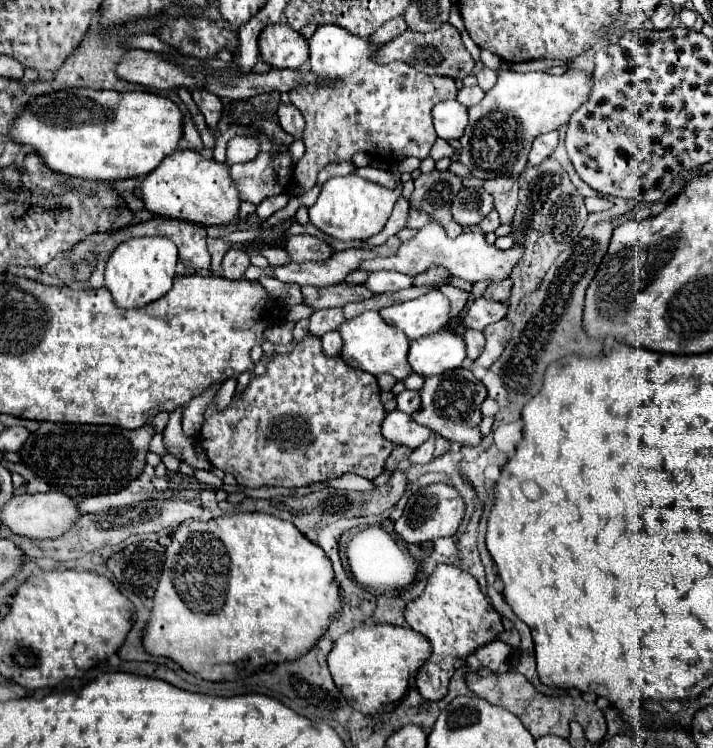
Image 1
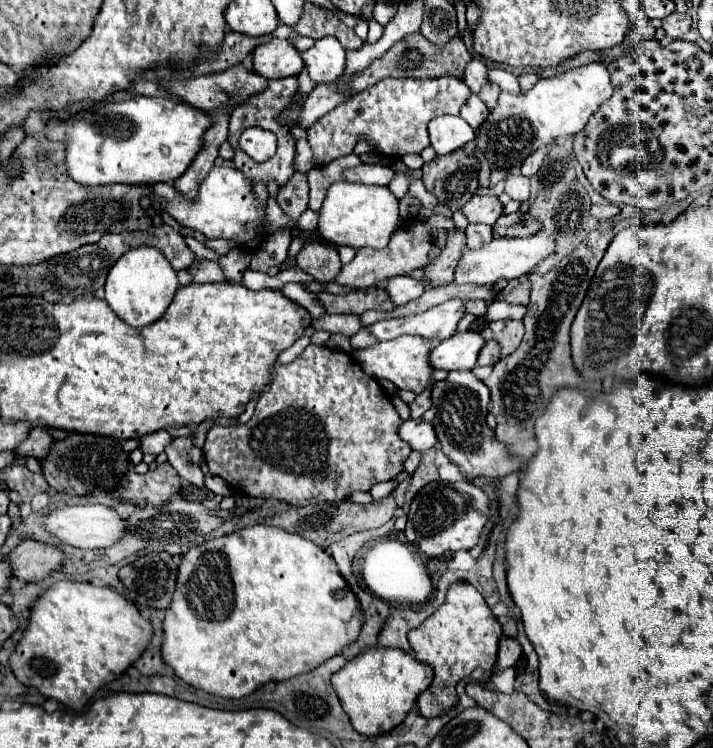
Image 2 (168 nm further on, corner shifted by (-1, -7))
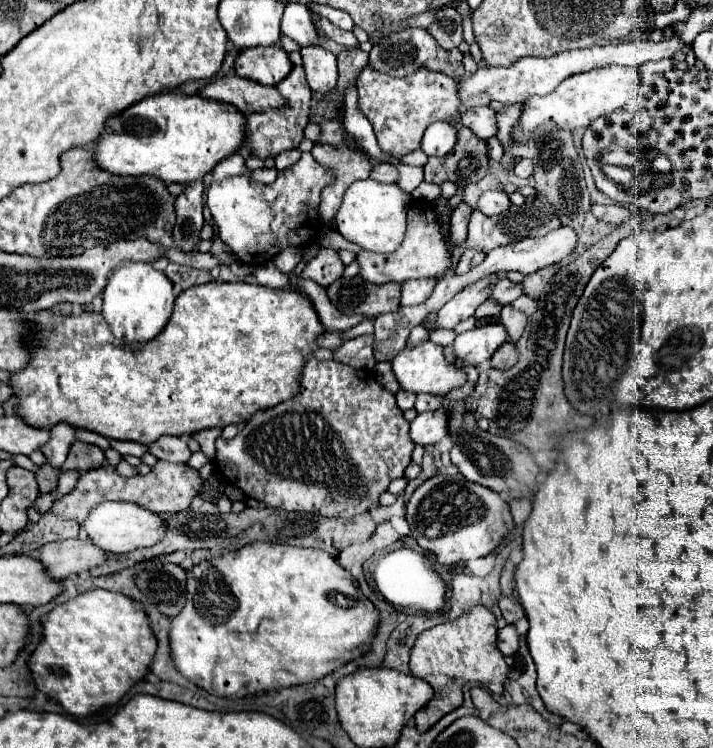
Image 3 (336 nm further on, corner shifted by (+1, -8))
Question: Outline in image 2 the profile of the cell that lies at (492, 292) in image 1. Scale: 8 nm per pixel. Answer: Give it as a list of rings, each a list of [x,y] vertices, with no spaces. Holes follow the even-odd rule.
[[[523,275],[519,279],[511,279],[509,285],[499,293],[499,299],[505,299],[509,303],[527,305],[529,303],[529,295],[531,295],[531,281],[529,281],[527,275]]]

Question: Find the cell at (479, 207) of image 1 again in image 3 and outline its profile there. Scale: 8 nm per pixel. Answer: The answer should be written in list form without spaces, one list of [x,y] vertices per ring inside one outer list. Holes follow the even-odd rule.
[[[489,190],[479,198],[475,210],[483,212],[485,216],[497,216],[497,214],[505,212],[509,206],[511,206],[509,196],[503,190]]]

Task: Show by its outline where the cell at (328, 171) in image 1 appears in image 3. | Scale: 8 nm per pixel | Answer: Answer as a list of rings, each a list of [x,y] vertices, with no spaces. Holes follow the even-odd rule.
[[[377,164],[371,170],[371,178],[377,182],[395,182],[397,180],[397,168],[393,164]]]

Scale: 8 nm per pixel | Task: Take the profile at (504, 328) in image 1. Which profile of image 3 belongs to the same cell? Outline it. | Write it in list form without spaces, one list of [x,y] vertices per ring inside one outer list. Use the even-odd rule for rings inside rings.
[[[503,306],[503,312],[501,312],[501,324],[505,326],[507,330],[507,336],[509,336],[509,342],[517,342],[525,330],[525,324],[527,324],[527,316],[523,312],[517,312],[513,310],[511,306]]]

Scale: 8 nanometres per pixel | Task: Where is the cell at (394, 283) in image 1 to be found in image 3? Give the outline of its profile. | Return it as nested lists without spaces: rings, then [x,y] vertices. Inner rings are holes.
[[[425,278],[425,280],[407,280],[401,284],[401,306],[417,306],[425,302],[433,288],[435,288],[435,278]]]

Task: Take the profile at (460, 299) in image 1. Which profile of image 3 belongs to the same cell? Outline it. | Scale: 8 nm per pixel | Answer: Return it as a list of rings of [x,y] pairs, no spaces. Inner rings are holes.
[[[487,300],[487,302],[483,302],[479,308],[477,308],[477,312],[475,312],[475,318],[485,318],[485,316],[493,316],[493,318],[497,318],[499,314],[501,314],[501,304],[499,302],[495,302],[495,300]]]

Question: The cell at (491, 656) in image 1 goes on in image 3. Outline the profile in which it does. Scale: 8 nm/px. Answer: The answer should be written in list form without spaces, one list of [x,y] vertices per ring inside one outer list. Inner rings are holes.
[[[513,624],[501,626],[499,638],[497,638],[497,648],[507,658],[511,658],[517,652],[517,648],[519,648],[519,634],[517,634],[517,630],[515,630]]]

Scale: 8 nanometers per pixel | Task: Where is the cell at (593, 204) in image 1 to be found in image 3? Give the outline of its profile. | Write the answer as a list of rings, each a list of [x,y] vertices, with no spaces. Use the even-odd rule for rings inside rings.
[[[611,204],[611,206],[593,206],[593,214],[599,220],[603,220],[607,224],[613,224],[613,226],[617,226],[617,224],[621,224],[621,222],[631,218],[631,212],[627,212],[623,206],[617,206],[617,204]]]

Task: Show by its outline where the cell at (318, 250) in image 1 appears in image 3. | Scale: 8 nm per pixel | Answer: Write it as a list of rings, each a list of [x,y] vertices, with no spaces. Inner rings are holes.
[[[321,248],[319,254],[305,264],[301,276],[327,288],[337,278],[341,278],[341,274],[343,274],[343,262],[341,262],[339,254],[331,248]]]

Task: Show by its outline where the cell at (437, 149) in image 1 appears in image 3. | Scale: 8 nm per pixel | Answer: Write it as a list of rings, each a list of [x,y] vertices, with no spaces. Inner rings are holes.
[[[415,150],[413,154],[407,154],[405,158],[401,158],[401,162],[405,164],[413,164],[413,166],[425,166],[427,164],[427,154],[423,150]]]

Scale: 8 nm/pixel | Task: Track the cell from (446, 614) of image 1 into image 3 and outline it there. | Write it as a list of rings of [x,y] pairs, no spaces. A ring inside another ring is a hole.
[[[473,606],[473,610],[461,614],[461,618],[443,622],[421,632],[411,648],[411,674],[429,680],[435,696],[415,714],[415,726],[419,732],[427,732],[437,720],[461,706],[461,688],[465,682],[479,682],[495,694],[503,694],[503,680],[509,666],[505,656],[497,650],[497,618],[485,606]]]

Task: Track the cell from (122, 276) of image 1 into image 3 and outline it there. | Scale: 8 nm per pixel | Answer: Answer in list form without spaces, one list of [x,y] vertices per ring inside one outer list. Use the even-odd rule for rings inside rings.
[[[125,262],[111,272],[103,292],[103,316],[117,340],[141,344],[159,334],[173,310],[173,282],[149,262]]]

